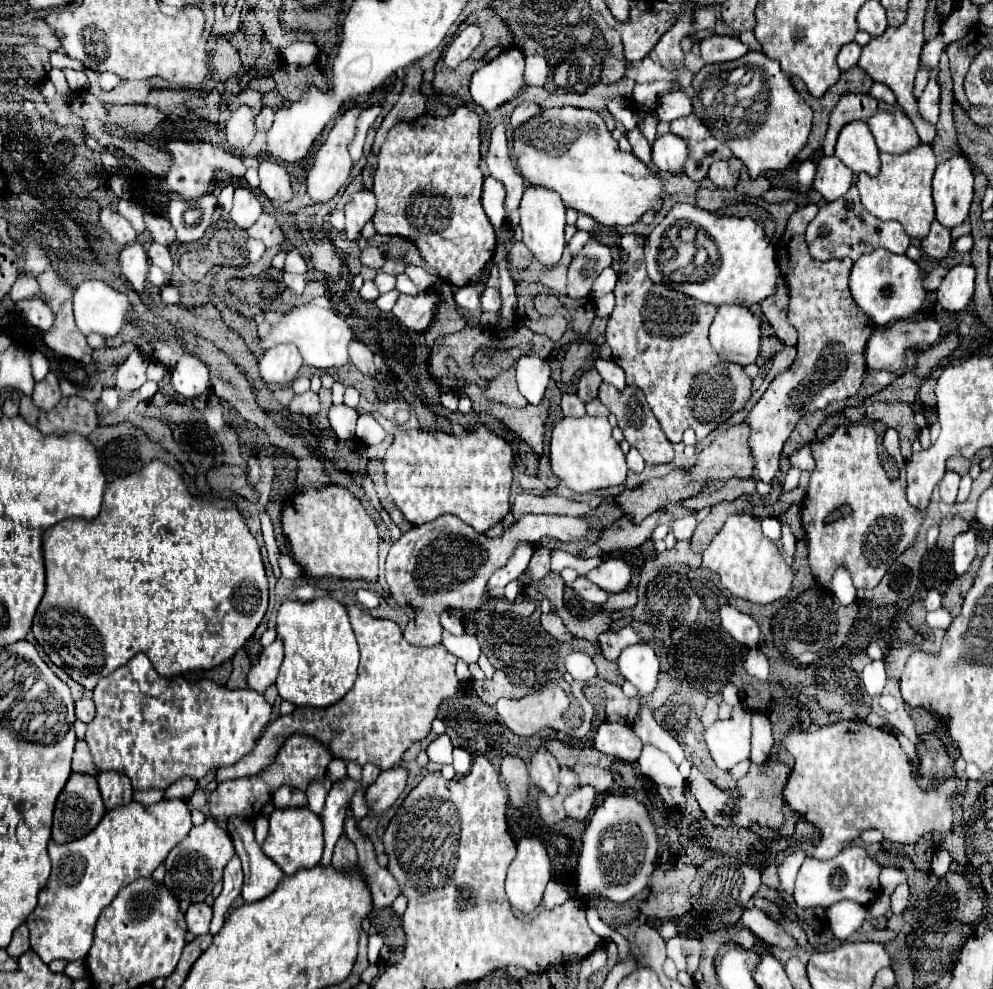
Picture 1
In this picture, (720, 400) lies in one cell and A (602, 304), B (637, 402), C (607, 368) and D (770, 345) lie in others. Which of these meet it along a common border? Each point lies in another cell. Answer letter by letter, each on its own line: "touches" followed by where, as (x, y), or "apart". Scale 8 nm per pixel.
A: touches (613, 306)
B: touches (652, 412)
C: touches (621, 369)
D: apart

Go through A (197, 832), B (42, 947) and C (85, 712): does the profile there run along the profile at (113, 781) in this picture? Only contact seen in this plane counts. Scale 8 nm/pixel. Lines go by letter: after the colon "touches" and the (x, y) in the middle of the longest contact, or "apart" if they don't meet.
A: apart
B: touches (120, 806)
C: apart

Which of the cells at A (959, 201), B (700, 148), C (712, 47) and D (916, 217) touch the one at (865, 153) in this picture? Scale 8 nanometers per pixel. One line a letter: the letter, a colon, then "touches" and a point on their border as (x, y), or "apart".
A: apart
B: apart
C: apart
D: touches (878, 171)

